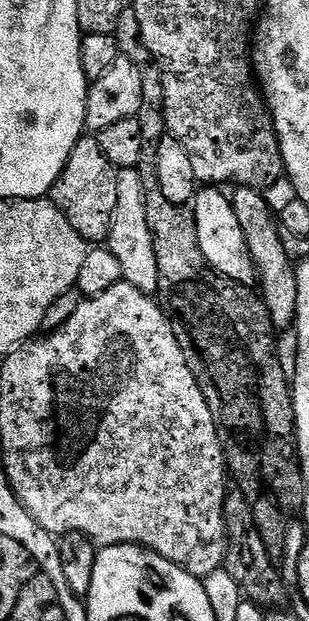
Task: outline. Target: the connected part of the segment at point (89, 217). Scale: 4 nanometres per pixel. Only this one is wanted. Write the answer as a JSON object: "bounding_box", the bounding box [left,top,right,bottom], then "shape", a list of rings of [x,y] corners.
{"bounding_box":[50,136,118,244],"shape":[[[81,136],[74,144],[66,160],[64,170],[52,185],[50,201],[70,220],[72,227],[84,237],[89,244],[100,244],[110,232],[114,216],[114,204],[118,204],[118,171],[102,153],[99,137]]]}

